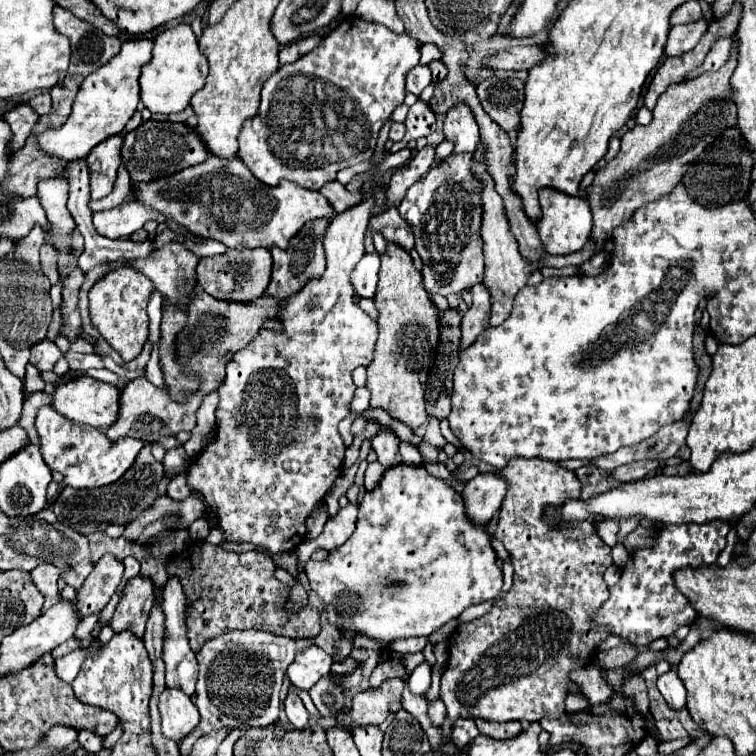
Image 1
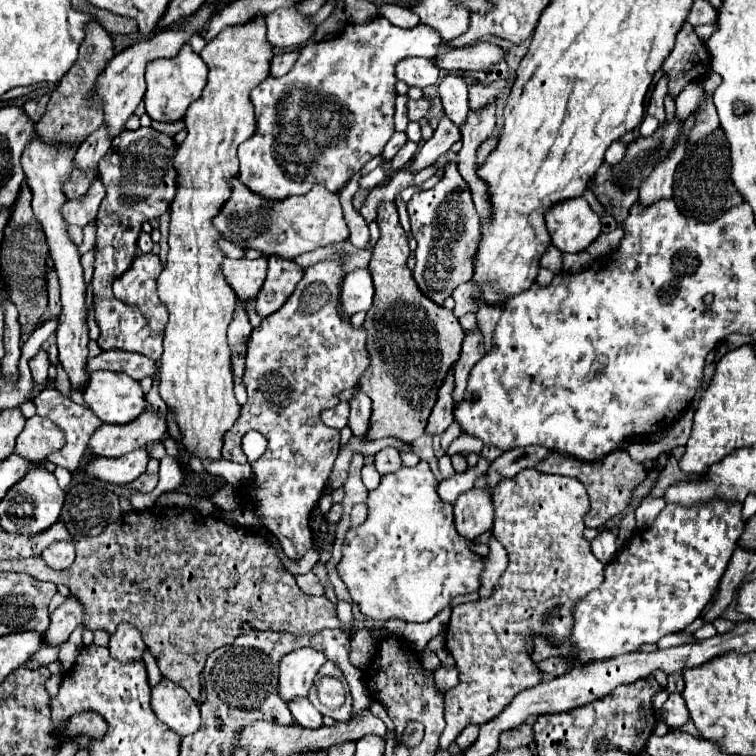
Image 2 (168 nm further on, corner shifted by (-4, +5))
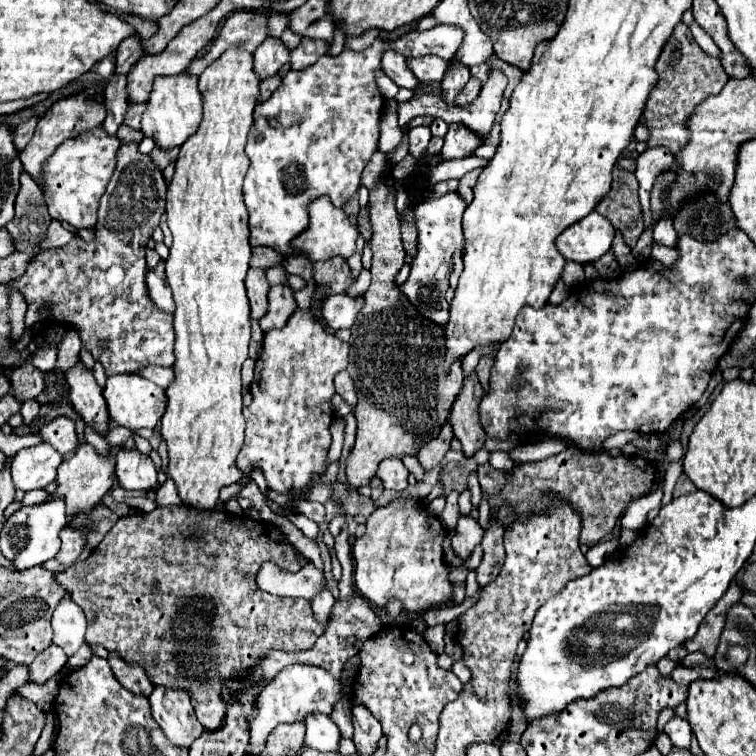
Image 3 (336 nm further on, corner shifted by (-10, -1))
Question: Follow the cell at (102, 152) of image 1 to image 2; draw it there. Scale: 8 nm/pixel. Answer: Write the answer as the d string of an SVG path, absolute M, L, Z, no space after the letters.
M96 178L96 182L92 182L88 194L84 194L84 198L76 198L76 200L68 200L62 208L62 216L66 218L68 224L76 224L80 228L84 228L90 220L94 220L98 206L104 198L104 184L100 182L100 178Z

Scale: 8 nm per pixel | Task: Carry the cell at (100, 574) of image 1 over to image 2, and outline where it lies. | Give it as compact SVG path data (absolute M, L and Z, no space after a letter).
M68 596L62 606L58 606L50 614L50 626L44 634L44 644L62 644L68 640L72 630L80 626L84 620L84 608L80 606L78 598Z

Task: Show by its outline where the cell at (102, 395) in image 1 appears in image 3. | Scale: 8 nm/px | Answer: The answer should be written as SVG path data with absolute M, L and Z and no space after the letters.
M118 374L110 376L106 380L104 388L104 398L108 404L110 418L118 422L120 426L126 426L130 430L140 430L140 428L156 428L164 410L166 410L166 392L158 388L154 382L138 376L138 374Z

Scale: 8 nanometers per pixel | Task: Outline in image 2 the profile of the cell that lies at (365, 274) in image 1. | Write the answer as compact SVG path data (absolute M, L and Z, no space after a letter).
M356 268L346 274L342 282L342 312L352 316L360 310L368 310L372 306L374 286L372 286L372 272L368 268Z

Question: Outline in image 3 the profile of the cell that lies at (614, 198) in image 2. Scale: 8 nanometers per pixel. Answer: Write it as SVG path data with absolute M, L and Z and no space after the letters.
M614 166L612 190L598 202L596 210L606 216L618 232L622 232L624 242L630 248L636 246L640 234L644 232L644 220L638 202L638 180L632 172Z

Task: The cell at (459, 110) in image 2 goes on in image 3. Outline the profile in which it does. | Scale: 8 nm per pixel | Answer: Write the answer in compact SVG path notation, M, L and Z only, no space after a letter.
M450 60L450 72L446 72L446 78L442 78L442 96L444 102L454 104L454 98L464 88L464 84L470 80L470 68L466 68L462 62Z

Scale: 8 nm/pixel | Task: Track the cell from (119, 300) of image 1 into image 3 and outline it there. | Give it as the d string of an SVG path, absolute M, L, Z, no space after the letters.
M160 262L154 270L148 272L146 276L148 282L148 292L152 296L152 300L156 302L158 308L162 308L164 312L174 312L174 300L172 300L172 292L170 286L166 284L166 274L164 274L164 262Z

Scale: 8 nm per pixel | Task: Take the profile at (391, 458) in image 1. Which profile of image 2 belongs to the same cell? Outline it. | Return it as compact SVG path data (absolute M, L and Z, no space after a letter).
M382 448L382 450L374 456L374 466L376 466L376 470L378 470L382 476L400 470L400 468L402 468L400 452L398 452L396 448Z

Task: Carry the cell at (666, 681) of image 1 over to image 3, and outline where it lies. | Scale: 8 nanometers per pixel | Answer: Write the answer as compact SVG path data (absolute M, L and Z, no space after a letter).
M674 716L666 726L664 726L664 734L670 738L672 746L676 748L690 748L690 738L692 738L692 728L686 720Z

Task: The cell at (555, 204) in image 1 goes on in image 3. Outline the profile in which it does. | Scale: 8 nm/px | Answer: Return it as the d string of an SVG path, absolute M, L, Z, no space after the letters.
M594 210L580 222L566 228L558 236L556 246L566 260L578 264L592 264L610 250L614 232L616 230L612 228L612 224Z

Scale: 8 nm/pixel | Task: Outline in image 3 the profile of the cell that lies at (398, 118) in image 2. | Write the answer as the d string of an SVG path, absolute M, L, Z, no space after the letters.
M386 100L383 112L380 119L378 150L390 152L390 150L394 150L401 143L403 139L403 128L398 125L396 102L394 100Z

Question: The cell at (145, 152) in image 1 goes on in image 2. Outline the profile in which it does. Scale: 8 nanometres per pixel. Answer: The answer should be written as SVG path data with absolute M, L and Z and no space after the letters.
M154 128L124 130L112 140L108 154L100 160L98 174L106 188L106 198L98 208L98 234L96 234L96 264L94 264L94 302L96 302L96 322L100 326L98 344L102 350L130 350L140 352L152 360L162 356L162 332L152 332L144 316L124 302L116 300L112 294L112 282L122 276L136 256L136 240L142 230L142 222L158 218L170 210L176 196L174 156L178 144L172 136L162 134Z

